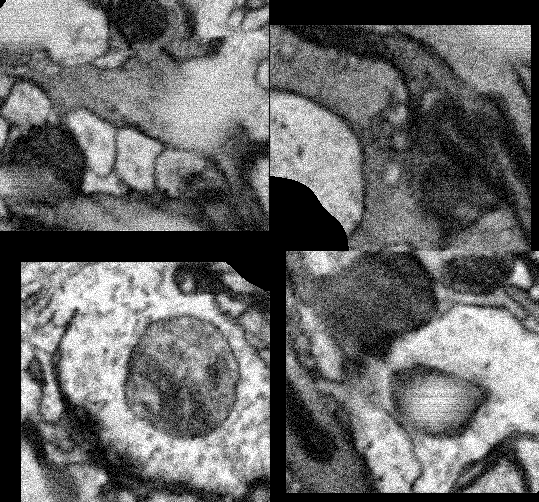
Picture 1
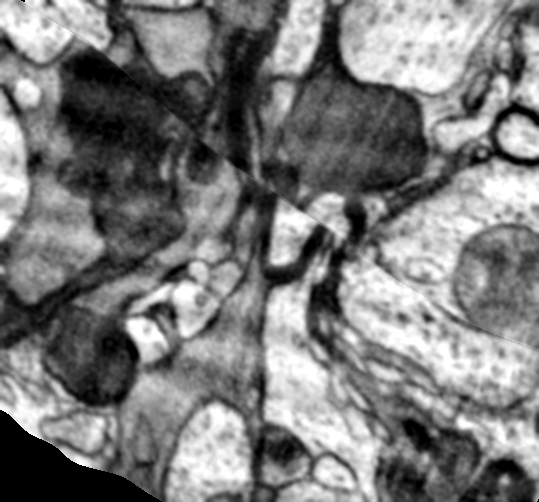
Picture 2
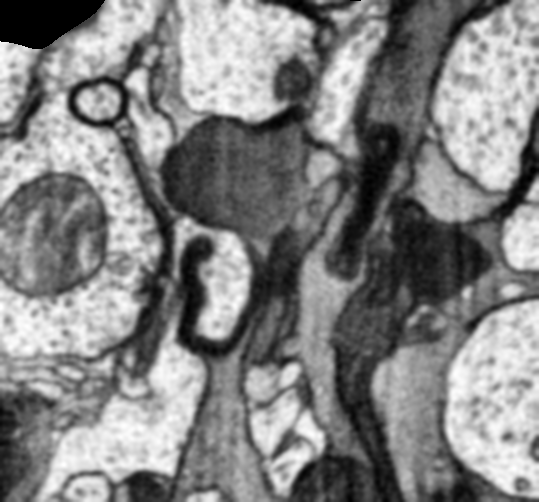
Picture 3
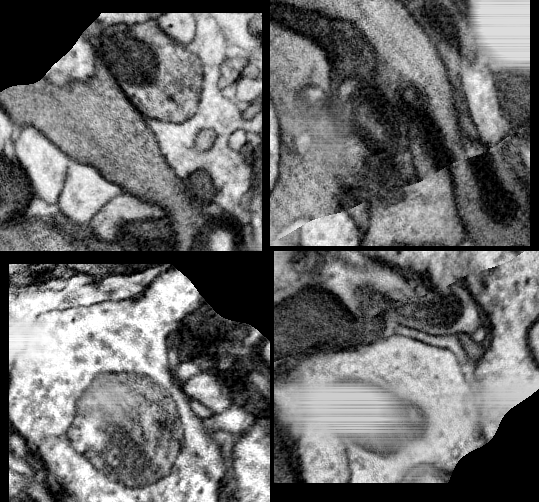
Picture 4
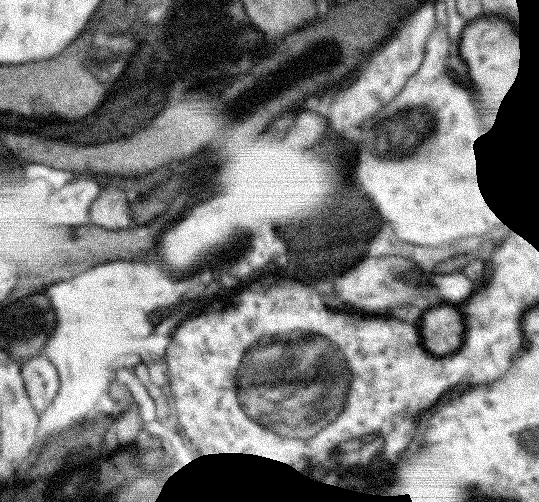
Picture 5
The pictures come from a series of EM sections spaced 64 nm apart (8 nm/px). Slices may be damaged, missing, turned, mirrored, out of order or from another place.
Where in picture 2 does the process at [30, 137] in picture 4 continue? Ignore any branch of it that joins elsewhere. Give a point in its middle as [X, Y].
[149, 341]

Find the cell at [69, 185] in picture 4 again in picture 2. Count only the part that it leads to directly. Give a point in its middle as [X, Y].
[189, 318]

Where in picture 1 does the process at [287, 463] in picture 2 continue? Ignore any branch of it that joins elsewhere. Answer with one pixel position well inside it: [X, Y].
[154, 25]

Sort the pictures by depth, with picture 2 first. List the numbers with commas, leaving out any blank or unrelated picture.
2, 3, 5, 1, 4

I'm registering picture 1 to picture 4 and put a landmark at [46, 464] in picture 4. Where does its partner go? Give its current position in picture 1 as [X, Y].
[104, 433]

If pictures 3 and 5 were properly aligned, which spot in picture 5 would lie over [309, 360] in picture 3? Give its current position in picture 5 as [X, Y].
[123, 166]

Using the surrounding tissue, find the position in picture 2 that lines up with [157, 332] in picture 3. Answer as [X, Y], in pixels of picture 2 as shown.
[316, 284]

